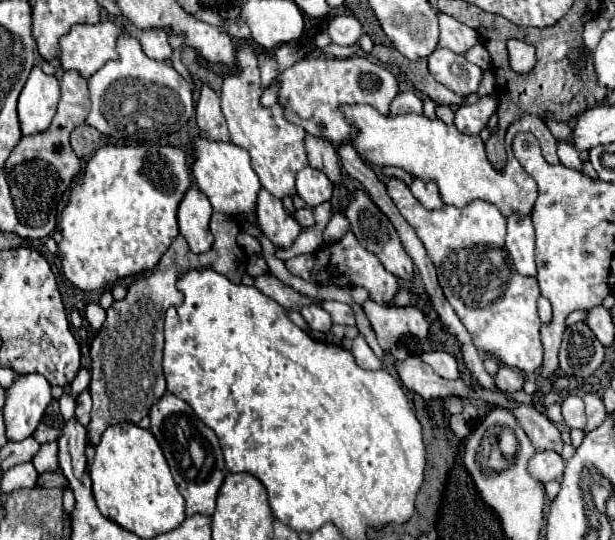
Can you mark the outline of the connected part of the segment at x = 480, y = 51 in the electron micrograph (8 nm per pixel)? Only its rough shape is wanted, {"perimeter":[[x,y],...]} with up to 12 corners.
{"perimeter":[[477,43],[465,57],[483,71],[491,67],[487,49]]}

